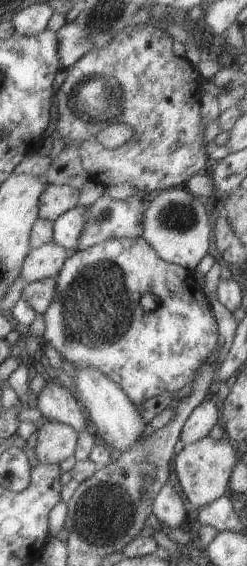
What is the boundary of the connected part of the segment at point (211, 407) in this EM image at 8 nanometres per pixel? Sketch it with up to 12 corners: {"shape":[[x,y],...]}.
{"shape":[[203,399],[181,426],[184,444],[203,438],[220,422],[220,406]]}

